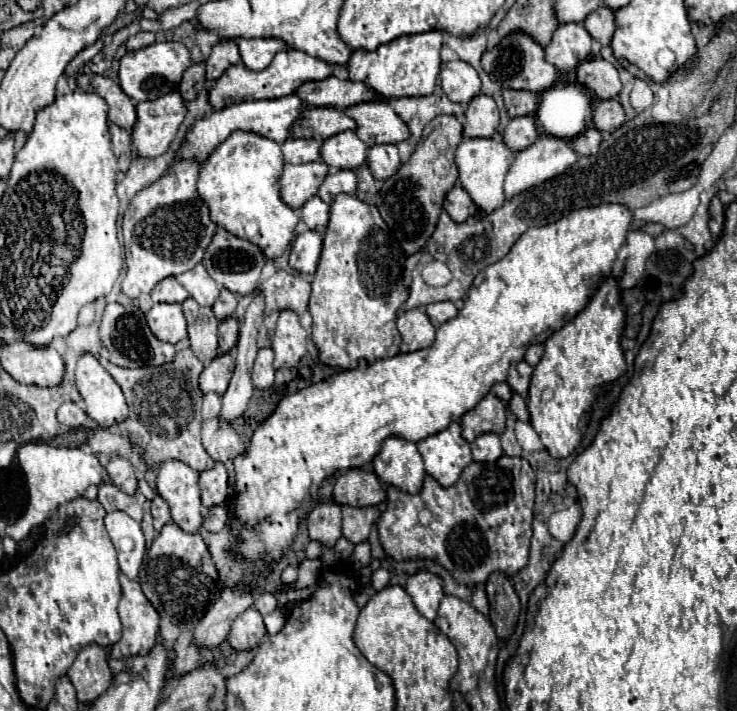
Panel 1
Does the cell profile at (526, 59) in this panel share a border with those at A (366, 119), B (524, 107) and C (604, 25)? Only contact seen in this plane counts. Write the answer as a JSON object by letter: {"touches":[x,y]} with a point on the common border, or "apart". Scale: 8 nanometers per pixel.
{"A":"apart","B":{"touches":[522,89]},"C":"apart"}

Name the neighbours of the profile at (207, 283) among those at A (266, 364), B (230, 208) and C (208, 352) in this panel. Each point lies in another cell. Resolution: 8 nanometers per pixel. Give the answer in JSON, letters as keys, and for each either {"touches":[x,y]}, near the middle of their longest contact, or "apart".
{"A":"apart","B":"apart","C":{"touches":[198,302]}}

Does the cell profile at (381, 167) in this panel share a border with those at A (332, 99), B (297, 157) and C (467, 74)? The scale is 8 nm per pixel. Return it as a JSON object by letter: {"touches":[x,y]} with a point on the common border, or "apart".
{"A":"apart","B":"apart","C":"apart"}

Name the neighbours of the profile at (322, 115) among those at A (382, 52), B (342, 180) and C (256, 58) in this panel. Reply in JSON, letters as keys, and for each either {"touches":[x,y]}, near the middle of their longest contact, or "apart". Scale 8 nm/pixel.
{"A":"apart","B":"apart","C":"apart"}

